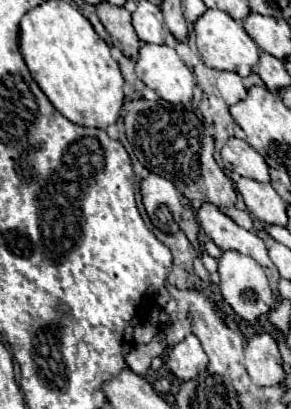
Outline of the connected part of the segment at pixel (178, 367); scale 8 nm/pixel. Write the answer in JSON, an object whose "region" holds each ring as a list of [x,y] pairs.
{"region":[[[191,333],[177,345],[167,351],[165,365],[173,371],[173,375],[181,381],[197,377],[207,367],[207,355],[199,343],[199,339]]]}

